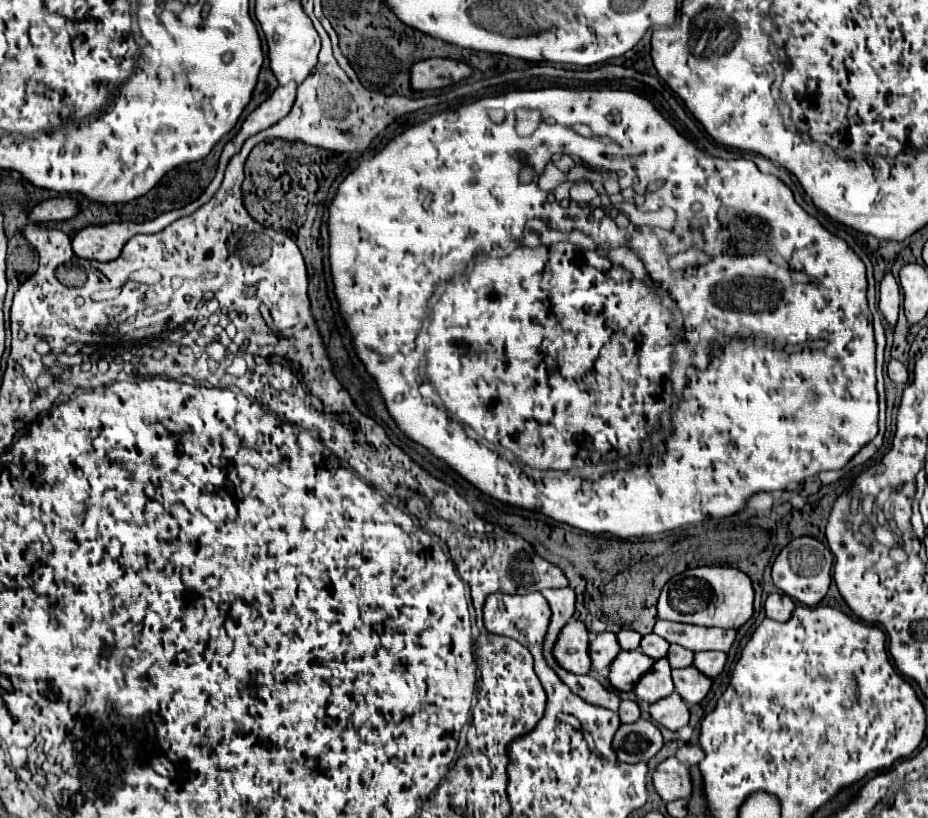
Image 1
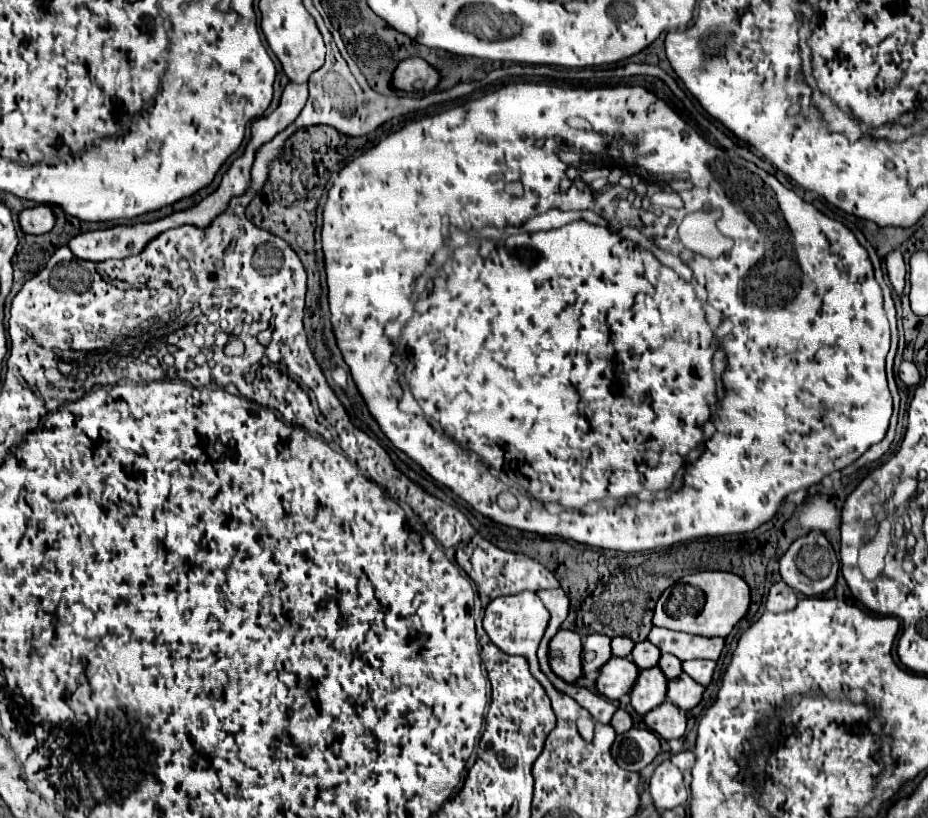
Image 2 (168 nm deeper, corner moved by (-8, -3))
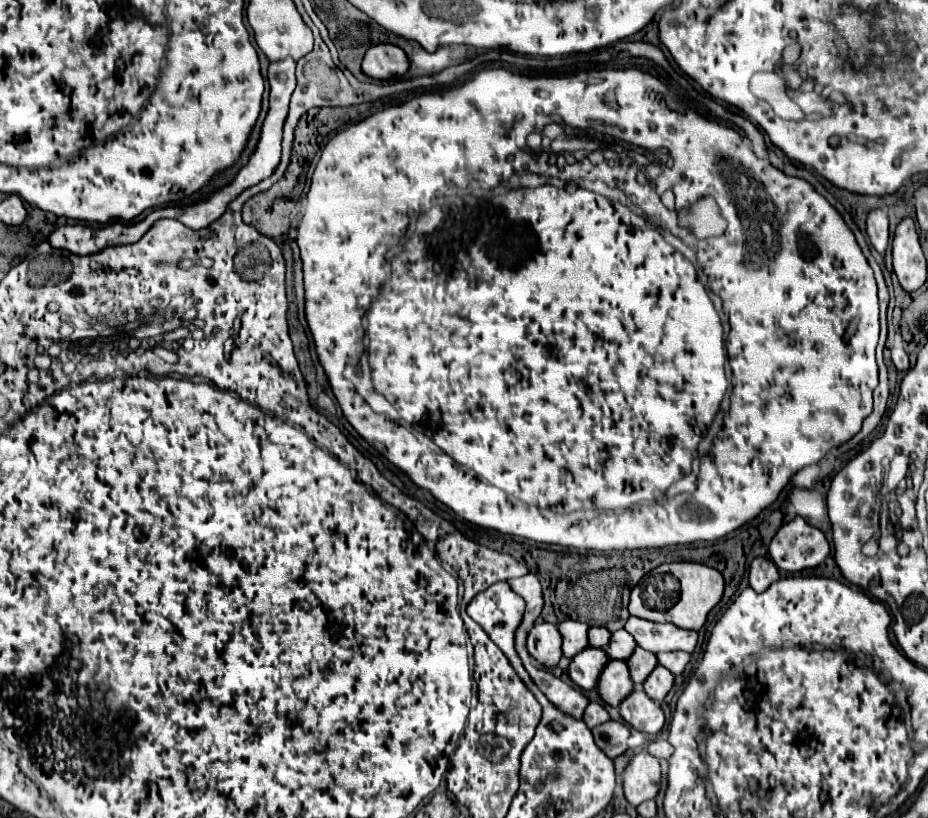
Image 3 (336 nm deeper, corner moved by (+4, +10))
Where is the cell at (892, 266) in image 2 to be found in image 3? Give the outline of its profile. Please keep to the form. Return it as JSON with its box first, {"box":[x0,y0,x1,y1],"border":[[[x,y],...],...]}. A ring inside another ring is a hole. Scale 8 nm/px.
{"box":[866,208,888,254],"border":[[[874,208],[868,212],[866,216],[866,232],[868,232],[868,238],[872,242],[872,246],[884,254],[886,252],[886,246],[888,246],[888,216],[882,208]]]}

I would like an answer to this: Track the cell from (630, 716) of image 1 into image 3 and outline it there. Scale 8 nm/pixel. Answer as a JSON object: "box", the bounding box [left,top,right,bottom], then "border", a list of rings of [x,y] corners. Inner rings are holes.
{"box":[582,702,610,728],"border":[[[590,702],[588,708],[584,710],[584,716],[582,716],[584,724],[588,724],[588,728],[594,728],[598,724],[604,724],[606,720],[610,720],[608,712],[604,710],[604,706],[600,702]]]}

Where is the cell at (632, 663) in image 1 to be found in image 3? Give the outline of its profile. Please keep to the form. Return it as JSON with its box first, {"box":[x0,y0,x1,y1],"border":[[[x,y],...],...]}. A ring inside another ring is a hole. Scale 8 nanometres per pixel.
{"box":[568,646,608,690],"border":[[[588,646],[572,658],[568,666],[568,676],[582,690],[594,690],[598,684],[598,676],[602,668],[606,666],[606,662],[608,662],[608,656],[604,650]]]}

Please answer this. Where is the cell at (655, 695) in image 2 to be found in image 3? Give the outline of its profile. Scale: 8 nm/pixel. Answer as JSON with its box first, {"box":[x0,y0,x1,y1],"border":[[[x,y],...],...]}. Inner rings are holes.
{"box":[596,660,634,706],"border":[[[608,660],[608,664],[604,666],[604,670],[598,678],[596,690],[598,690],[604,704],[618,706],[620,700],[624,700],[624,696],[628,696],[634,690],[626,662]]]}

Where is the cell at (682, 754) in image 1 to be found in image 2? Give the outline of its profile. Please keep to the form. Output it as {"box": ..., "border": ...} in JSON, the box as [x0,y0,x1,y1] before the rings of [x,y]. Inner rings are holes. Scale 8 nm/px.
{"box":[672,751,696,771],"border":[[[682,751],[682,753],[678,753],[678,755],[672,755],[672,761],[674,761],[682,771],[692,769],[692,765],[696,763],[694,759],[696,759],[696,757],[694,757],[692,751]]]}

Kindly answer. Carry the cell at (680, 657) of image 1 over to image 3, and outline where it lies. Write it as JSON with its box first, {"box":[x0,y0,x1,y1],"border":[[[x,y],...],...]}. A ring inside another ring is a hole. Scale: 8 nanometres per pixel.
{"box":[626,648,658,686],"border":[[[636,648],[632,652],[632,656],[626,660],[626,664],[628,664],[628,670],[630,670],[630,676],[632,676],[634,686],[640,686],[648,678],[648,674],[652,672],[652,668],[658,662],[656,662],[656,656],[652,652],[646,652],[642,648]]]}

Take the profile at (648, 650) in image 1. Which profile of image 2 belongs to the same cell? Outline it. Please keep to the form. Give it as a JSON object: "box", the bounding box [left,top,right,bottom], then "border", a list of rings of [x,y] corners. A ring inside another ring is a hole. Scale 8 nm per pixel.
{"box":[632,639,662,669],"border":[[[646,639],[646,641],[634,645],[632,661],[634,661],[640,669],[650,669],[650,667],[656,667],[656,665],[658,665],[660,655],[662,655],[662,653],[656,649],[656,645],[652,645],[652,643]]]}

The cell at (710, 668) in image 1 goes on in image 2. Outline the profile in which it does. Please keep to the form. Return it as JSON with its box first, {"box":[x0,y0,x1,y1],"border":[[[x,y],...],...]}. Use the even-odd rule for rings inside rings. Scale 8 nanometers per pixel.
{"box":[682,659,716,685],"border":[[[702,659],[684,661],[682,665],[684,665],[684,673],[688,673],[700,685],[708,685],[712,681],[712,675],[716,669],[716,661],[702,661]]]}

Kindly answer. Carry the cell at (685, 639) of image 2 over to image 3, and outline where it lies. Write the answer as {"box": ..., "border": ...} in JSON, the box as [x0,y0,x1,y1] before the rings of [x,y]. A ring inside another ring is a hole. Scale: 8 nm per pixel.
{"box":[624,618,698,654],"border":[[[628,618],[624,630],[634,636],[636,644],[642,650],[648,650],[652,654],[672,650],[692,652],[698,640],[698,634],[694,630],[680,630],[674,624],[656,624],[640,618]]]}

